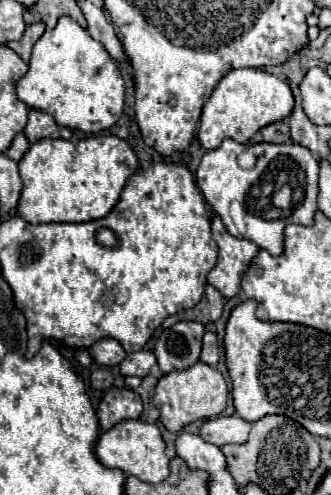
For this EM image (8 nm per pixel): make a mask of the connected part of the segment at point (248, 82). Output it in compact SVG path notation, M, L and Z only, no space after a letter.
M238 68L228 72L220 84L214 88L212 96L202 108L198 140L204 150L218 148L224 138L232 138L236 142L248 142L260 128L284 120L292 114L294 96L288 84L264 70L258 68Z

